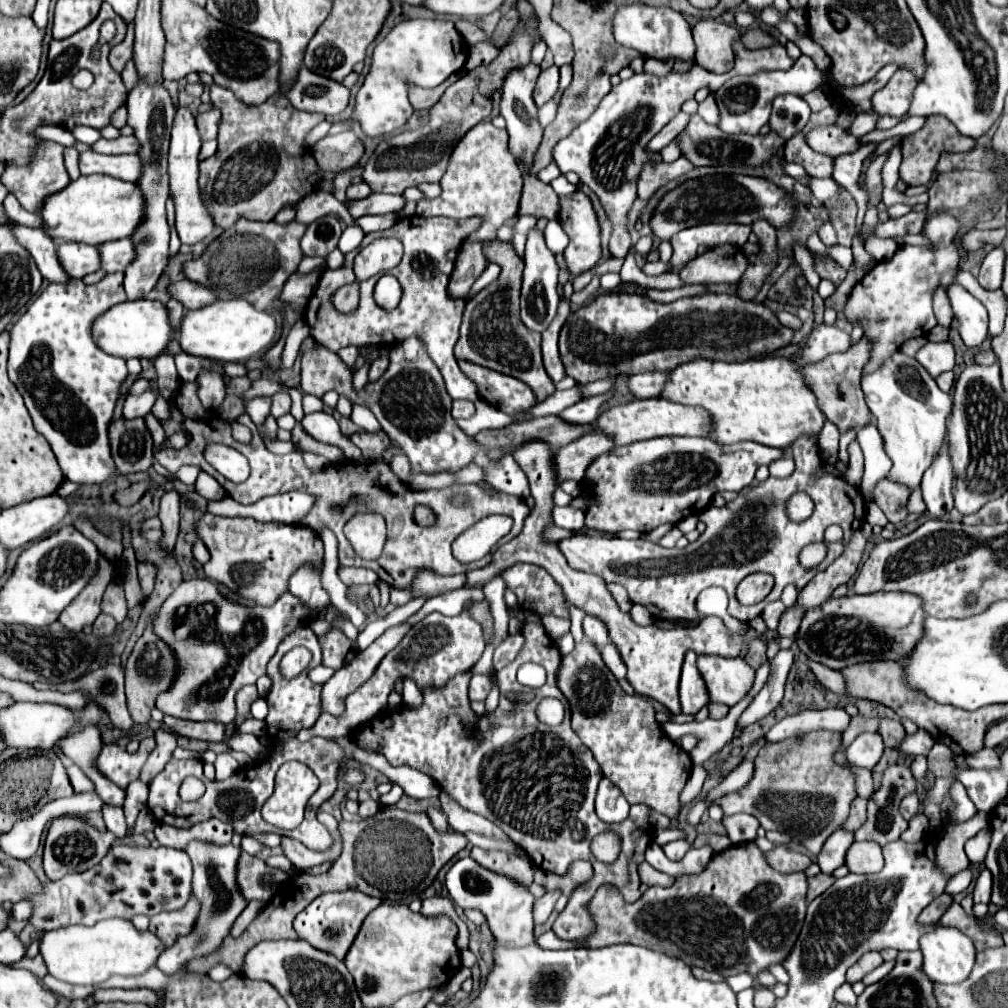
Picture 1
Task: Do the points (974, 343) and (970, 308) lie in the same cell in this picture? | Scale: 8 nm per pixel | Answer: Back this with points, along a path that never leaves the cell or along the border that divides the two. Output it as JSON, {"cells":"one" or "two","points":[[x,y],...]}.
{"cells":"one","points":[[972,326]]}

